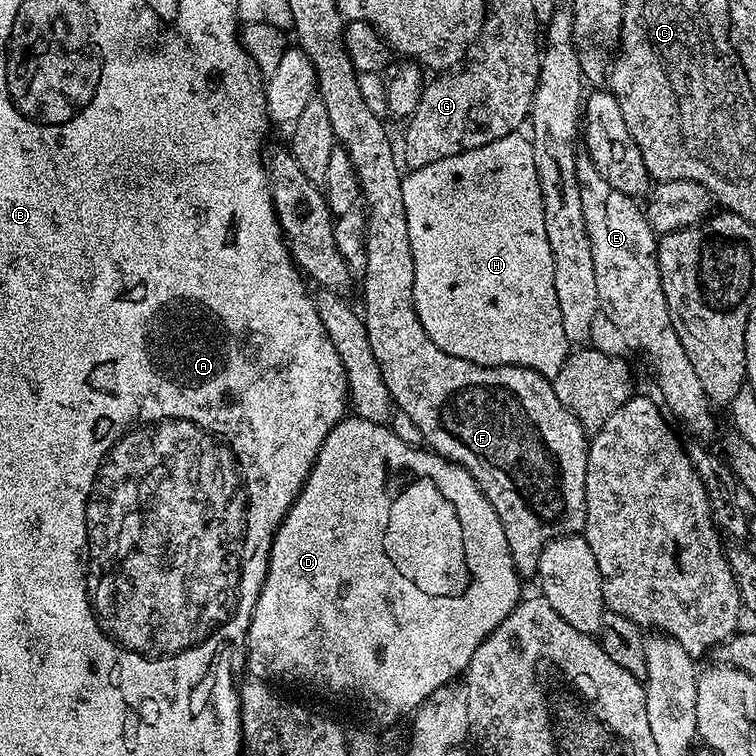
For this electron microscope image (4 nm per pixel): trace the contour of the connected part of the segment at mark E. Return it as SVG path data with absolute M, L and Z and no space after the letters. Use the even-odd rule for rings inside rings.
M589 158L578 159L578 182L582 190L582 212L586 214L586 230L588 241L592 247L594 258L594 282L598 285L598 298L603 315L612 319L612 324L633 344L644 351L644 356L652 360L652 368L656 371L656 380L660 383L660 392L664 395L663 403L668 403L667 411L673 417L684 420L690 431L698 436L712 436L716 432L716 420L712 417L713 405L708 399L706 390L702 390L702 381L694 370L694 362L690 362L690 354L686 354L686 346L682 346L682 338L674 330L674 322L670 318L670 310L666 304L666 294L662 290L660 277L660 257L656 252L658 233L652 228L645 209L640 208L633 197L622 194L596 168L596 163Z

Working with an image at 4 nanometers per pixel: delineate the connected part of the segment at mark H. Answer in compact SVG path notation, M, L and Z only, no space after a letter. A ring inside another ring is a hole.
M513 134L477 149L441 158L421 168L411 169L403 177L402 202L406 205L406 226L410 230L410 248L414 254L414 304L418 318L430 334L434 346L446 350L446 354L454 354L454 358L466 358L466 362L482 366L522 366L551 378L562 370L570 351L570 342L562 326L562 310L554 290L554 254L550 250L550 238L546 238L546 214L542 206L538 166L534 164L531 139L522 135Z

